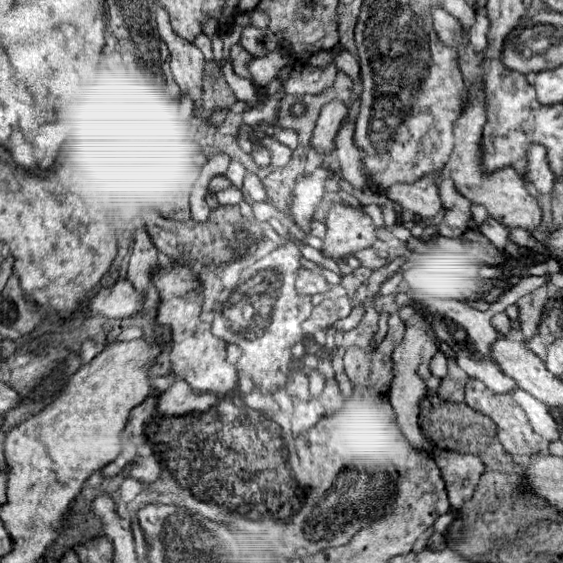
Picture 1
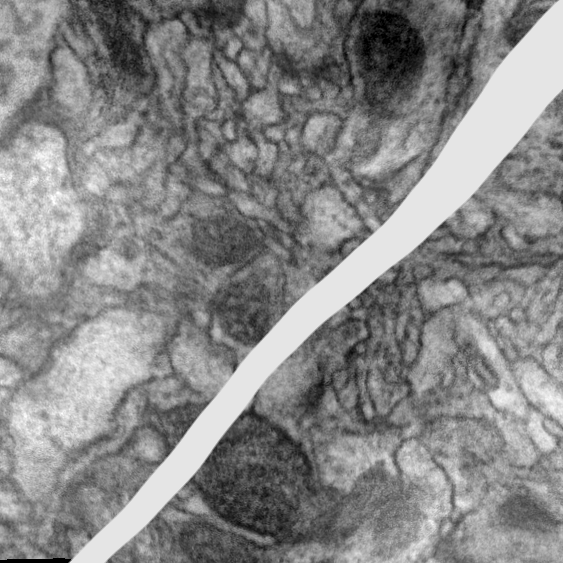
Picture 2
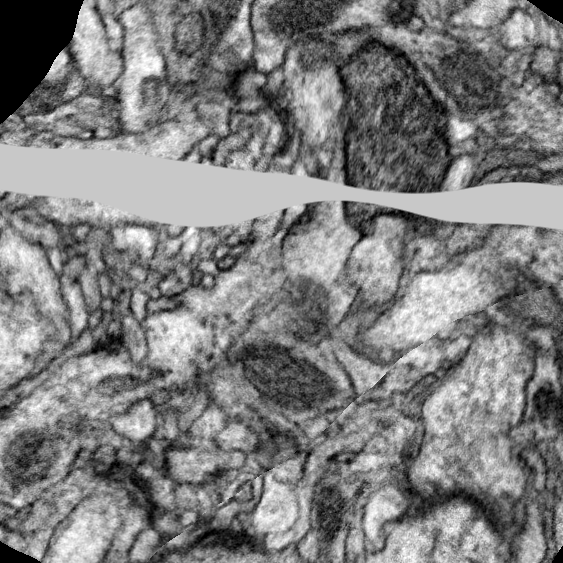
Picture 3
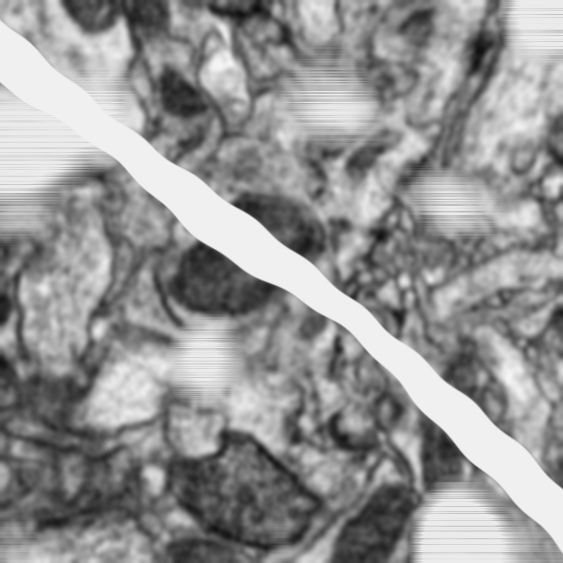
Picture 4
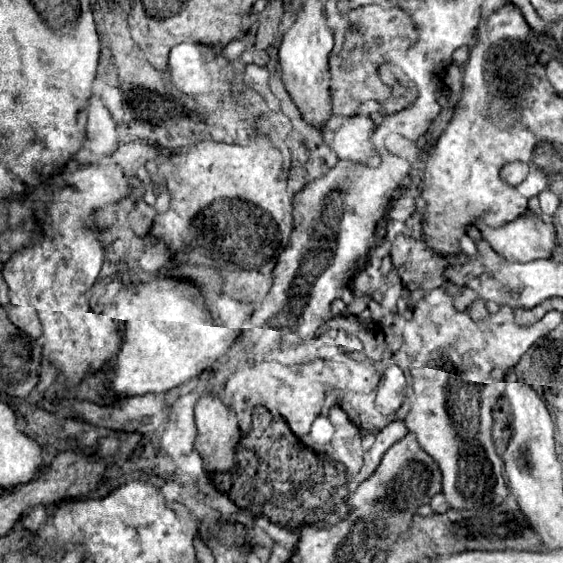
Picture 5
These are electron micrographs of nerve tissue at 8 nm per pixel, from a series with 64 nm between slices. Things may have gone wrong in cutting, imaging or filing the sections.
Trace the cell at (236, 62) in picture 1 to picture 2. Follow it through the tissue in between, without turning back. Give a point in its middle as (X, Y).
(224, 32)

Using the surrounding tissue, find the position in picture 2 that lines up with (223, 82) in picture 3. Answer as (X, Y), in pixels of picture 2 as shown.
(434, 409)

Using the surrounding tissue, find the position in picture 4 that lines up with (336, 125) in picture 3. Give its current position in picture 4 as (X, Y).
(294, 470)

